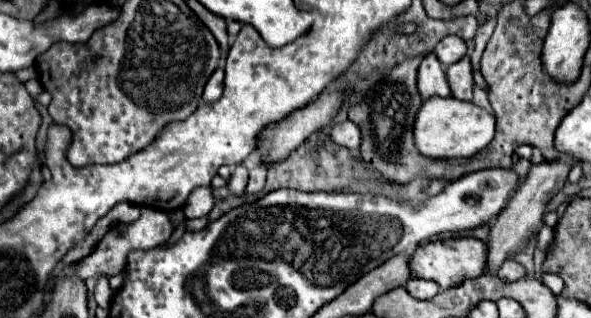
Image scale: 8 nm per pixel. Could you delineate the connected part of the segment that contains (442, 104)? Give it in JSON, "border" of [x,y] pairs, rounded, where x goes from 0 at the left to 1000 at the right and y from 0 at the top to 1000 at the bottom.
{"border":[[[729,305],[723,311],[702,374],[702,456],[706,469],[733,500],[770,500],[770,494],[800,494],[814,469],[821,469],[834,425],[838,425],[838,368],[800,330],[800,324],[783,324],[770,305]]]}

